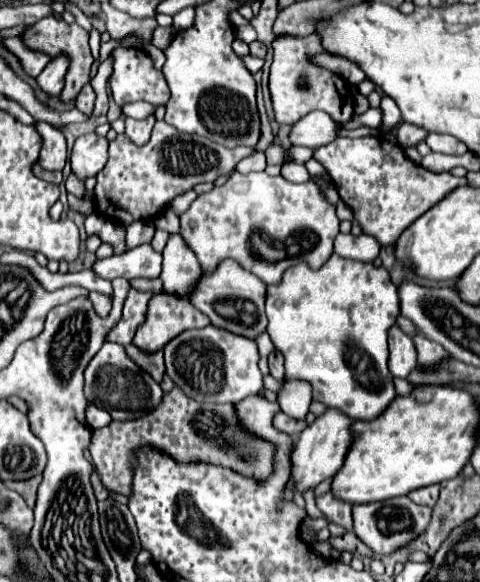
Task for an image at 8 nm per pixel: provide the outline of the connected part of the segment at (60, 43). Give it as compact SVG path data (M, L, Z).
M44 17L42 21L38 21L34 27L30 27L26 33L24 33L24 41L26 45L30 45L32 49L36 51L44 51L48 53L50 57L56 57L56 53L68 53L68 57L72 57L72 65L68 69L68 77L66 77L66 85L64 85L64 91L60 93L60 97L64 101L70 101L70 99L76 99L76 95L80 93L80 89L90 81L90 65L94 61L92 53L90 53L90 47L88 47L88 31L84 31L82 27L78 27L76 23L68 25L66 21L62 19L56 19L56 17Z

